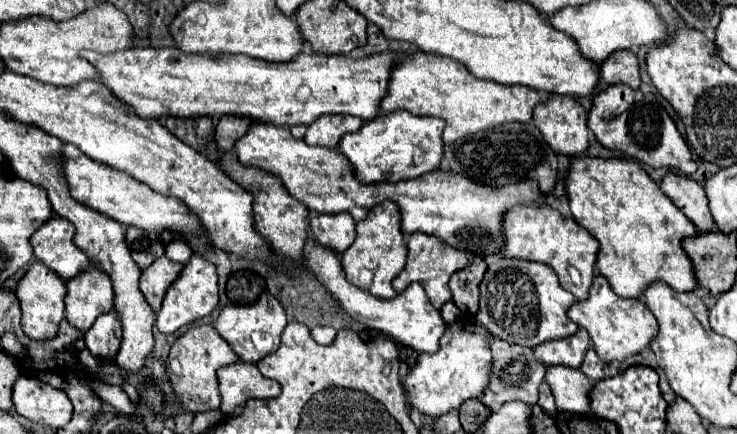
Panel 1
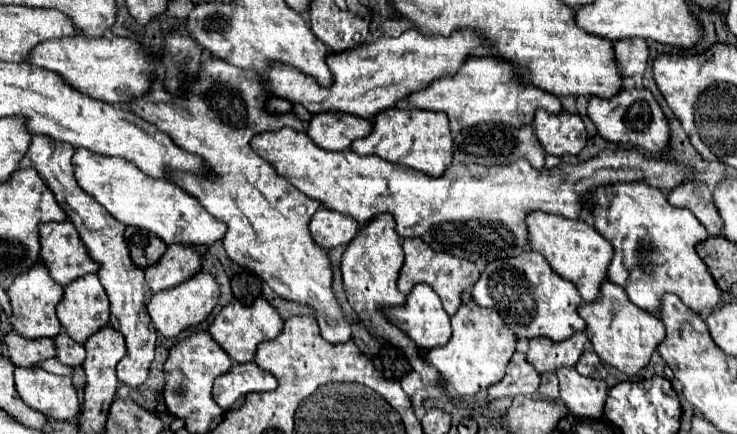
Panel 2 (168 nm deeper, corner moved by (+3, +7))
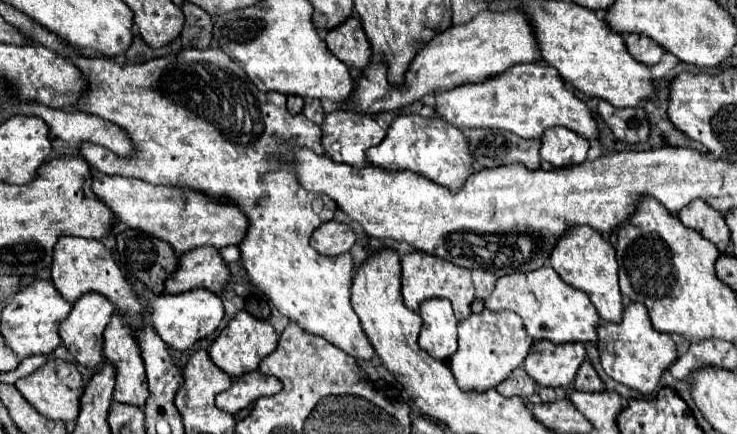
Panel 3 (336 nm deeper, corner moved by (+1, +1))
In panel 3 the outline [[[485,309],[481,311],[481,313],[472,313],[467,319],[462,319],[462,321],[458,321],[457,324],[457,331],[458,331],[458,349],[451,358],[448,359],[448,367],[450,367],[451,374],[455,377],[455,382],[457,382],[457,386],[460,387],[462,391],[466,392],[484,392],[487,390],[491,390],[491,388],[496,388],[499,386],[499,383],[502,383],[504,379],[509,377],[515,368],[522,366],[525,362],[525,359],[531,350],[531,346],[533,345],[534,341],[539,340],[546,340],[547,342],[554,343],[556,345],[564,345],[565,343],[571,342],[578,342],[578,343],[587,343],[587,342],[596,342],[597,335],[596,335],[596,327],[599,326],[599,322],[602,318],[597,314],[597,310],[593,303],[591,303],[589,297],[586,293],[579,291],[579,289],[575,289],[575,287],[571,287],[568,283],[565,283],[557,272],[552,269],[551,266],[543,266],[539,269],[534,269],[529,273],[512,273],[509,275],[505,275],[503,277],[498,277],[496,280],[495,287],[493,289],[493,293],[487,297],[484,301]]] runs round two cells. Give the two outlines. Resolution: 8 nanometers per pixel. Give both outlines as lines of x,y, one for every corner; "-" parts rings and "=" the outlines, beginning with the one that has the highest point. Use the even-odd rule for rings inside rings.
549,265
534,269
529,273
512,273
498,277
493,293
485,299
484,304
485,309
488,309
488,311
513,311
523,320
524,331
534,341
546,340
556,345
564,345
571,342
584,344
596,342
596,327
599,326
599,322
602,320
586,293
565,283
=
513,311
472,313
458,321
458,349
448,359
448,367
457,386
466,392
484,392
496,388
509,377
515,368
522,366
531,350
534,339
524,331
523,320

